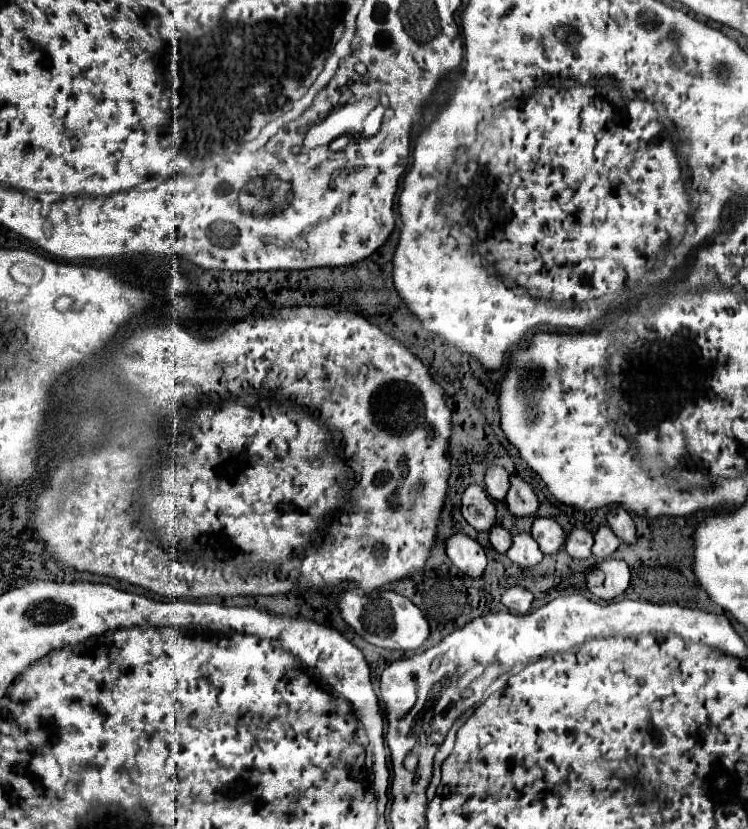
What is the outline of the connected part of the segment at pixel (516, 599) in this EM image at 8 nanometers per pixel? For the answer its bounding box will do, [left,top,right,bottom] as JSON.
[502,587,532,613]

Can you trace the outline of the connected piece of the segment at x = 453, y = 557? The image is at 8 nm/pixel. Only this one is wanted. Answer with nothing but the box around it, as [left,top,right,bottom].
[446,533,486,577]

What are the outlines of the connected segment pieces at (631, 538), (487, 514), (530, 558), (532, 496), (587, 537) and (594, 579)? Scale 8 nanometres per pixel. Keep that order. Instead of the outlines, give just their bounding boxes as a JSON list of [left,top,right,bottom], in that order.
[[606,507,636,543],[462,483,496,531],[506,533,542,567],[506,475,538,517],[566,525,592,559],[588,559,630,601]]

